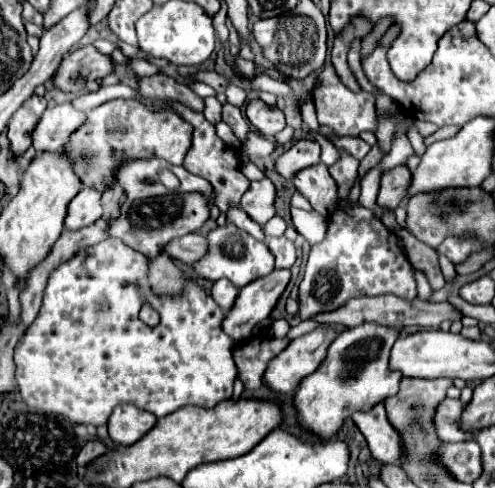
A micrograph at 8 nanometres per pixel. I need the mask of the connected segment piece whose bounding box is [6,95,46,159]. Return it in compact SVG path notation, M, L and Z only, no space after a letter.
M32 95L12 115L6 135L8 135L8 141L10 141L10 155L14 159L22 157L26 153L26 149L32 145L30 133L32 133L32 127L36 127L36 121L40 119L40 113L44 109L46 109L46 99L38 97L38 95Z

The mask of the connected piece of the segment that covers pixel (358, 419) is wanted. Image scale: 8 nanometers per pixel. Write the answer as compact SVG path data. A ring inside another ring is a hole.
M384 403L376 405L368 413L354 413L352 421L360 429L360 433L366 437L372 457L376 457L382 463L400 465L402 461L400 457L404 455L404 443L400 433L388 421Z

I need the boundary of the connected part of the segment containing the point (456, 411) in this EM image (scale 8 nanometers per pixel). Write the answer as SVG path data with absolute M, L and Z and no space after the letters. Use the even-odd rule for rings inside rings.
M444 399L438 403L436 413L434 413L434 429L436 435L442 441L468 441L474 439L472 433L464 433L458 429L458 417L460 417L460 409L462 409L462 401L460 399Z

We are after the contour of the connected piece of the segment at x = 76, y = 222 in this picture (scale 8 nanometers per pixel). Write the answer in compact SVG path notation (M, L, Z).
M82 187L80 193L68 205L68 215L64 219L64 227L68 231L76 231L76 229L96 223L102 217L100 197L102 197L100 191Z

